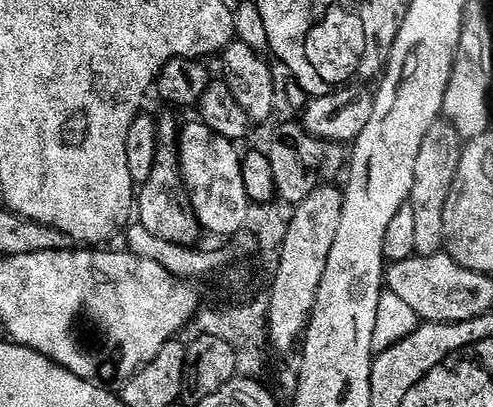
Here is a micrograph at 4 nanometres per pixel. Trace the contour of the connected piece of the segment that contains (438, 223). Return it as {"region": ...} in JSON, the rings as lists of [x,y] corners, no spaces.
{"region":[[[439,121],[424,133],[424,142],[420,145],[420,157],[416,157],[416,173],[412,181],[408,205],[416,216],[414,240],[415,255],[432,257],[443,254],[446,246],[444,237],[444,209],[448,205],[448,197],[454,188],[456,173],[460,169],[464,140],[458,130],[448,121]]]}

